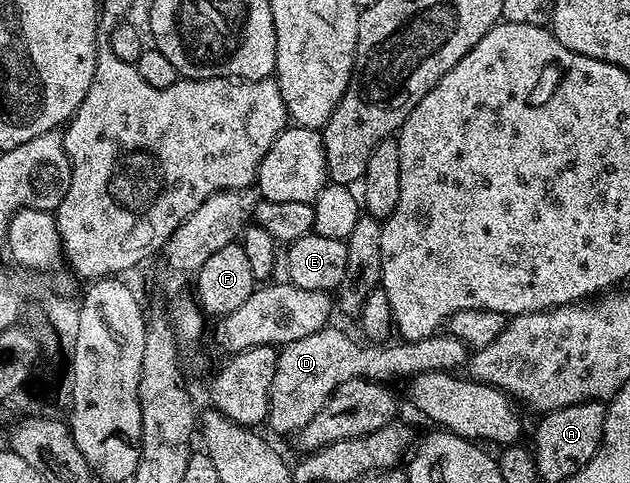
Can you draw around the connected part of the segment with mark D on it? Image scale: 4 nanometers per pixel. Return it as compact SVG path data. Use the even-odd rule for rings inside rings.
M328 325L306 338L282 346L278 352L275 375L269 392L266 424L277 433L296 433L318 414L334 390L343 383L361 378L385 383L393 377L408 379L415 374L439 370L454 372L468 362L468 346L448 333L436 333L427 339L360 346L345 332Z

